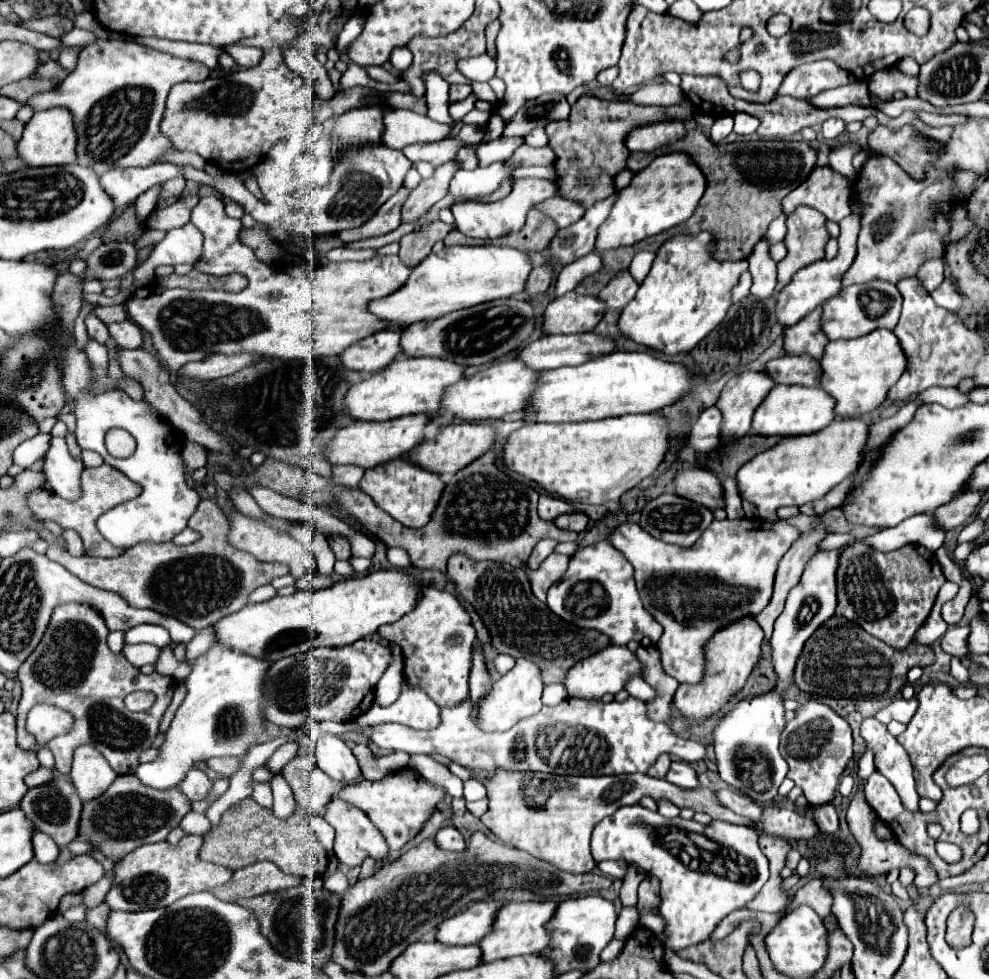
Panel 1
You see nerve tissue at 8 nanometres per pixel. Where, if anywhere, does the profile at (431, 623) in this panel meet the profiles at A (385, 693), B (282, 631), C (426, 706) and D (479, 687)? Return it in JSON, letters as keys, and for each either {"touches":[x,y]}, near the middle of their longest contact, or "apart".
{"A":{"touches":[398,647]},"B":{"touches":[404,613]},"C":{"touches":[423,689]},"D":{"touches":[470,670]}}

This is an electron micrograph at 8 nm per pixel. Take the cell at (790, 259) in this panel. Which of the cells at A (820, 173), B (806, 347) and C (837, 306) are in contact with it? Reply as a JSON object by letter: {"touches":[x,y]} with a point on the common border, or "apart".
{"A":{"touches":[812,208]},"B":"apart","C":"apart"}

